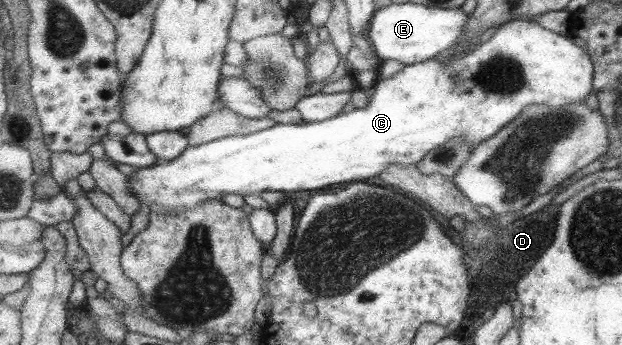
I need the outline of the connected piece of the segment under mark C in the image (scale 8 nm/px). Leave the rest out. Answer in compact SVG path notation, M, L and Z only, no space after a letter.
M516 19L506 22L481 46L477 46L473 51L459 56L450 64L448 62L444 62L446 64L443 65L443 61L431 58L415 65L405 66L399 73L390 78L378 79L373 88L375 94L373 94L371 104L365 109L357 107L356 110L320 122L277 124L275 127L257 133L232 135L211 141L211 143L206 143L205 145L190 145L189 149L177 159L162 160L155 165L139 168L130 177L132 190L139 196L140 201L148 203L151 209L155 205L162 205L165 209L195 209L208 199L223 199L225 195L231 195L231 193L239 193L243 196L261 194L263 191L315 191L315 189L325 189L325 187L331 187L331 185L337 185L337 183L363 181L363 179L369 179L369 177L375 177L375 175L383 177L383 173L391 164L404 165L405 167L418 164L432 149L443 147L449 140L464 139L476 147L480 141L493 137L499 129L508 124L509 121L514 120L518 113L528 105L545 104L561 107L573 102L584 102L585 97L592 91L594 65L590 55L582 47L575 45L569 35L564 36L560 33L549 31L549 29L545 29L542 25L530 20Z

